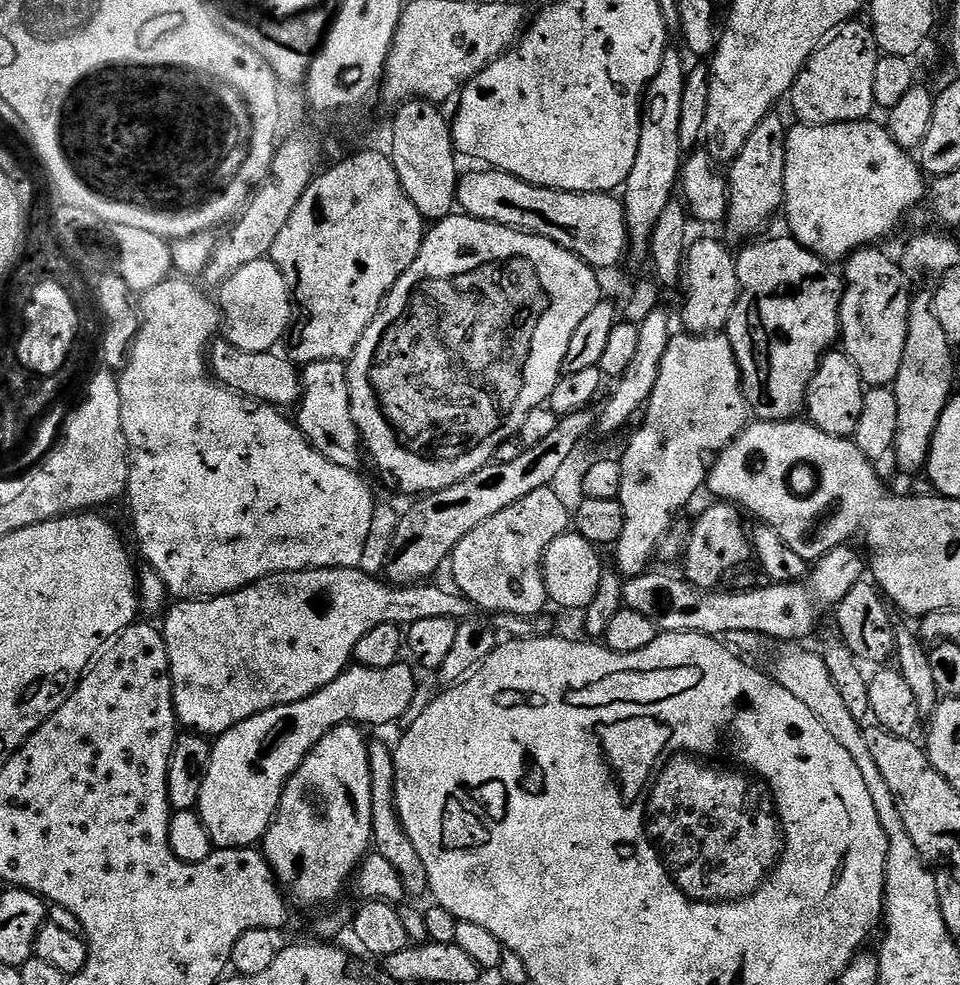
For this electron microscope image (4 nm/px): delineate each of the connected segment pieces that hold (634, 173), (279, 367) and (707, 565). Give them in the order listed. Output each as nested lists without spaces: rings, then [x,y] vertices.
[[[675,50],[665,52],[662,66],[658,74],[654,74],[654,78],[648,83],[642,101],[638,154],[622,189],[630,256],[636,260],[649,259],[649,244],[651,235],[654,234],[654,226],[657,225],[662,210],[678,188],[682,161],[686,156],[686,151],[679,145],[685,75],[686,65],[684,66],[683,58]]]
[[[220,338],[210,348],[210,371],[223,387],[232,392],[247,396],[250,400],[257,400],[259,404],[271,404],[281,410],[288,410],[288,407],[291,409],[299,405],[300,396],[304,393],[304,382],[301,369],[293,364],[287,355],[280,353],[279,356],[278,353],[276,350],[270,352],[238,350],[238,346],[234,346],[228,339]]]
[[[712,502],[712,505],[697,518],[692,524],[692,533],[688,536],[688,545],[683,545],[682,561],[684,560],[684,572],[682,571],[683,579],[689,580],[694,586],[706,588],[709,590],[715,589],[731,572],[739,573],[747,560],[753,559],[752,542],[750,539],[749,529],[744,529],[745,517],[742,515],[741,509],[737,505],[727,502]]]

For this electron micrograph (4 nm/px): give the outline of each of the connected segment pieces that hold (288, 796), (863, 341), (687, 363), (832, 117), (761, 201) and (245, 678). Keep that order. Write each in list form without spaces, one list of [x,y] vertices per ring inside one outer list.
[[[352,722],[340,724],[315,744],[302,766],[298,766],[296,773],[286,782],[276,816],[262,841],[262,851],[276,876],[276,883],[293,901],[296,899],[308,908],[338,899],[373,847],[372,779],[368,761],[370,740],[364,737],[363,731],[363,727]]]
[[[865,246],[847,257],[846,263],[843,265],[845,268],[844,272],[842,271],[843,288],[840,297],[840,335],[842,337],[842,348],[854,362],[854,366],[858,366],[858,374],[864,379],[865,385],[868,388],[886,388],[895,385],[898,378],[898,370],[902,367],[902,354],[906,351],[906,326],[908,325],[908,305],[910,303],[910,291],[908,292],[909,281],[904,275],[903,268],[900,267],[899,263],[893,257],[891,260],[886,253],[879,252],[878,249],[879,247],[876,246]]]
[[[680,334],[673,335],[671,342],[666,346],[666,354],[662,354],[662,366],[658,370],[658,380],[654,382],[654,390],[650,394],[648,403],[642,412],[644,421],[641,422],[640,429],[629,438],[628,445],[624,448],[624,456],[621,455],[619,457],[619,462],[622,466],[622,490],[620,491],[619,502],[624,511],[624,525],[622,526],[622,538],[618,538],[618,542],[614,546],[614,552],[616,552],[614,564],[615,567],[619,568],[620,575],[625,578],[630,576],[641,576],[644,572],[649,571],[651,564],[648,563],[651,562],[652,555],[657,555],[662,541],[669,535],[667,532],[672,528],[672,519],[675,518],[676,512],[682,511],[683,508],[691,502],[692,495],[694,495],[699,488],[703,489],[705,487],[710,461],[720,453],[744,427],[746,427],[750,420],[750,409],[747,402],[744,400],[744,389],[740,383],[740,367],[738,366],[736,355],[730,346],[727,335],[683,335],[684,336],[680,336]]]
[[[853,18],[846,24],[840,24],[836,31],[825,39],[824,43],[812,53],[812,57],[804,63],[804,69],[796,76],[790,93],[792,108],[796,111],[796,120],[805,124],[845,124],[867,120],[876,108],[874,98],[874,70],[878,70],[881,50],[876,44],[876,35],[867,23],[859,24]]]
[[[769,114],[750,130],[746,146],[732,161],[726,172],[728,182],[728,224],[729,241],[748,242],[759,237],[768,224],[768,219],[783,205],[784,183],[786,182],[786,138],[789,125],[777,114]]]
[[[308,568],[305,572],[279,572],[266,577],[265,580],[259,580],[257,584],[239,588],[236,592],[225,596],[213,596],[207,600],[181,600],[173,603],[163,613],[162,631],[166,642],[166,654],[170,662],[172,697],[174,698],[179,727],[201,736],[218,738],[223,732],[228,732],[234,726],[247,725],[249,722],[255,721],[260,718],[263,712],[265,715],[271,713],[273,708],[283,704],[302,702],[302,698],[310,698],[310,694],[322,690],[322,686],[330,686],[330,682],[334,682],[334,678],[338,678],[338,674],[342,674],[344,669],[353,663],[357,642],[365,634],[370,634],[370,630],[374,630],[374,626],[382,626],[383,624],[407,626],[414,622],[422,622],[425,618],[450,618],[459,622],[467,620],[473,615],[473,604],[465,596],[461,596],[459,591],[453,590],[451,587],[448,589],[443,588],[440,584],[432,584],[436,582],[393,586],[383,579],[380,580],[367,576],[360,568]]]

